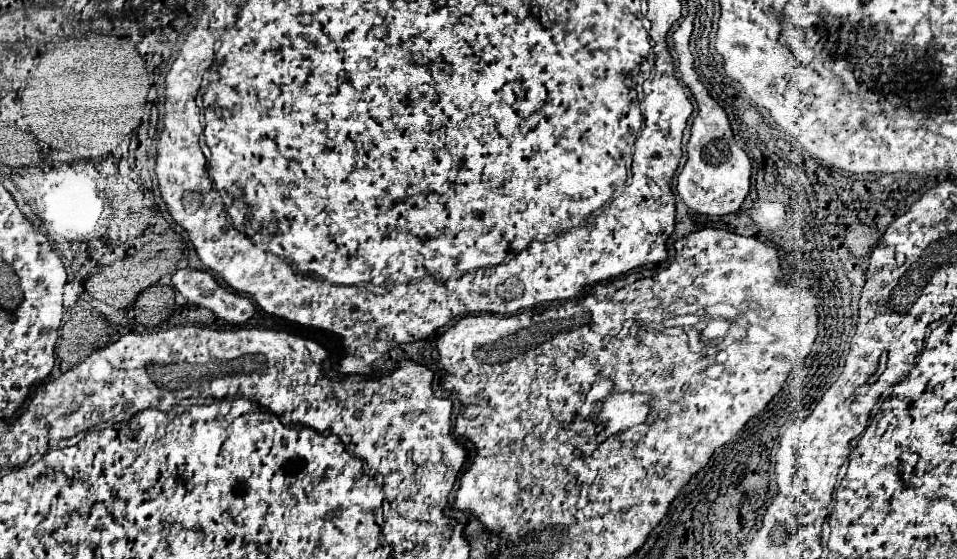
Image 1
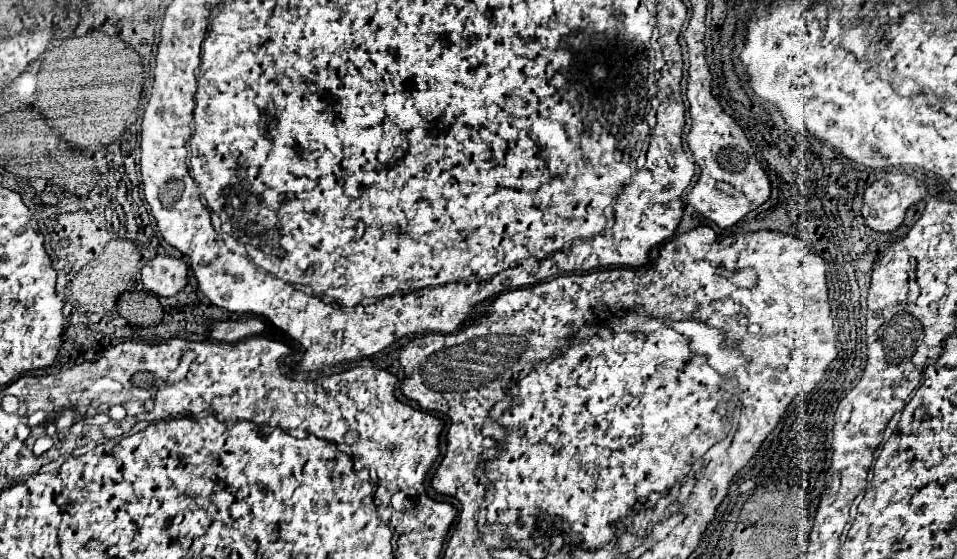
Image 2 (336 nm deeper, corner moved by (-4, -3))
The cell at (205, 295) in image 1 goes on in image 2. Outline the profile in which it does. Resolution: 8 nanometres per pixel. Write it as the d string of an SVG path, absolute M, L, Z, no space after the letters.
M167 254L153 256L141 268L141 282L157 296L175 296L187 284L187 264Z

